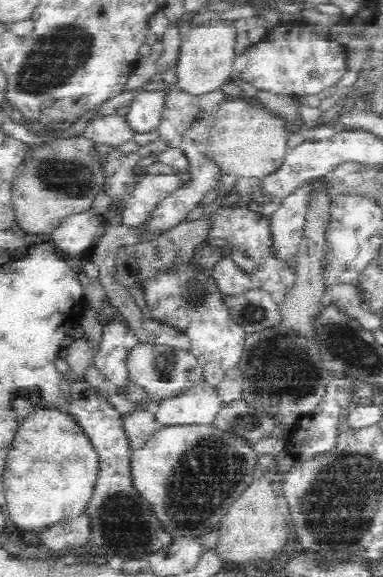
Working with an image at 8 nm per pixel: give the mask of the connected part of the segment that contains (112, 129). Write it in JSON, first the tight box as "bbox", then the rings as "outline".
{"bbox":[82,112,135,148],"outline":[[[98,112],[85,122],[82,135],[93,143],[101,142],[117,148],[125,142],[134,140],[135,134],[125,122],[123,115],[118,115],[116,112],[111,114]]]}

